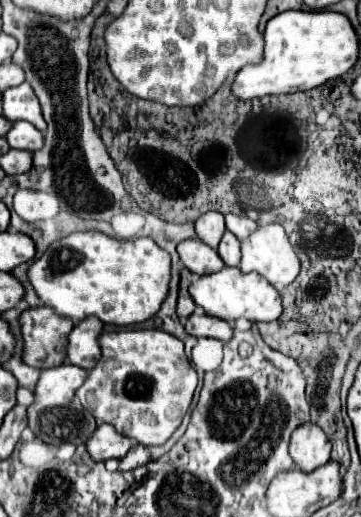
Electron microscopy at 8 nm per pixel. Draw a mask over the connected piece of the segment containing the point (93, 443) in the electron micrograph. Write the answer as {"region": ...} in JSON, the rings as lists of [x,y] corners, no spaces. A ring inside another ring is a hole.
{"region":[[[108,423],[98,425],[96,431],[92,433],[92,437],[88,437],[88,441],[86,441],[86,451],[90,453],[90,457],[94,461],[120,459],[128,453],[130,447],[132,447],[130,439],[116,433],[112,429],[112,425],[108,425]]]}

